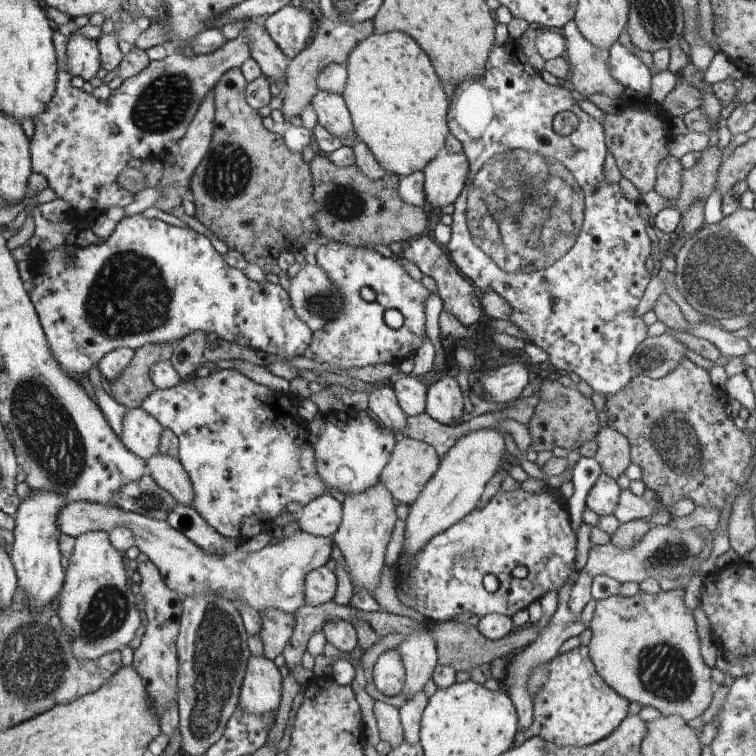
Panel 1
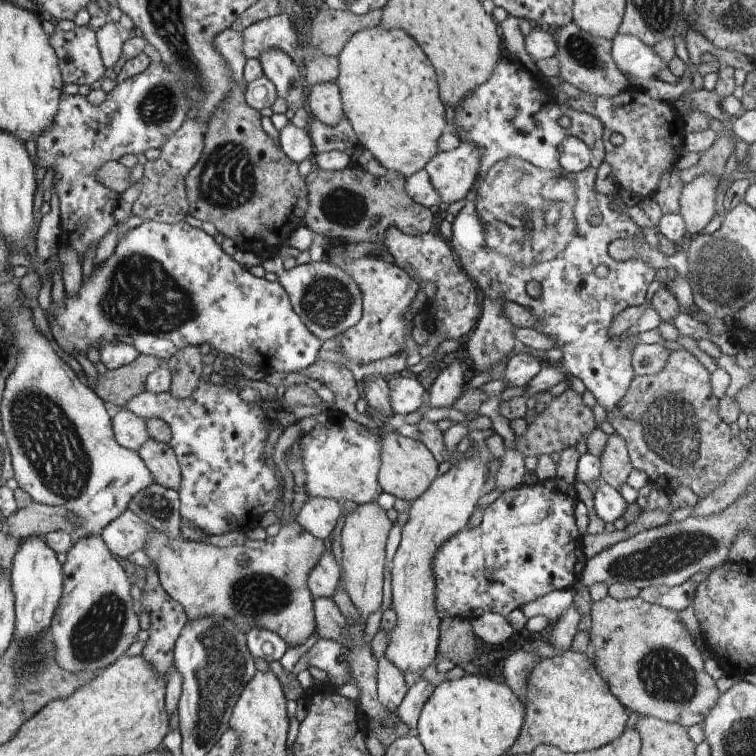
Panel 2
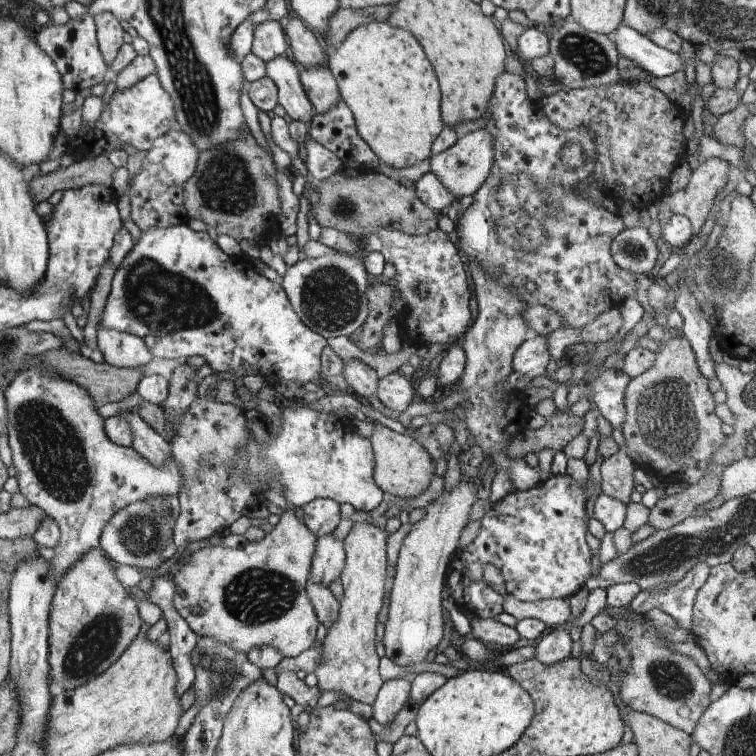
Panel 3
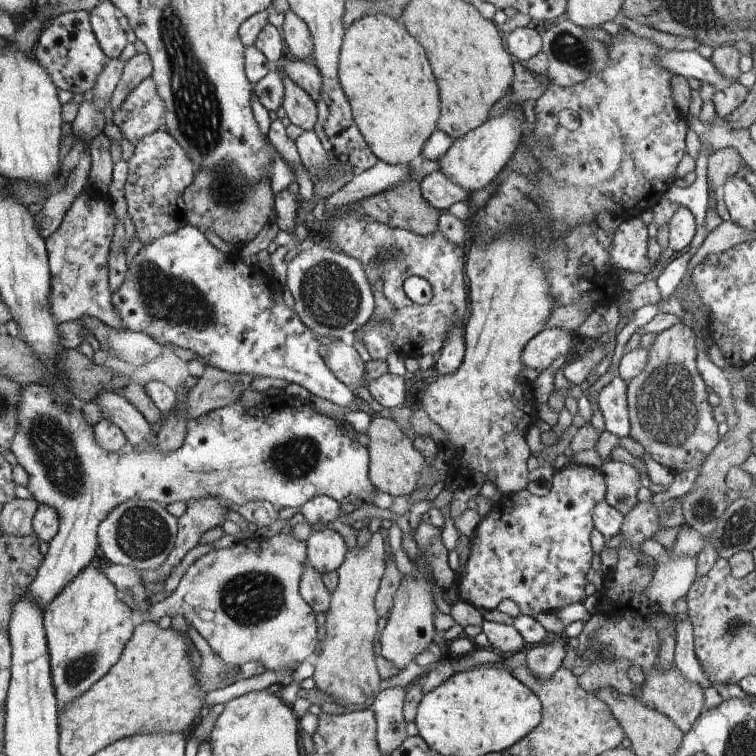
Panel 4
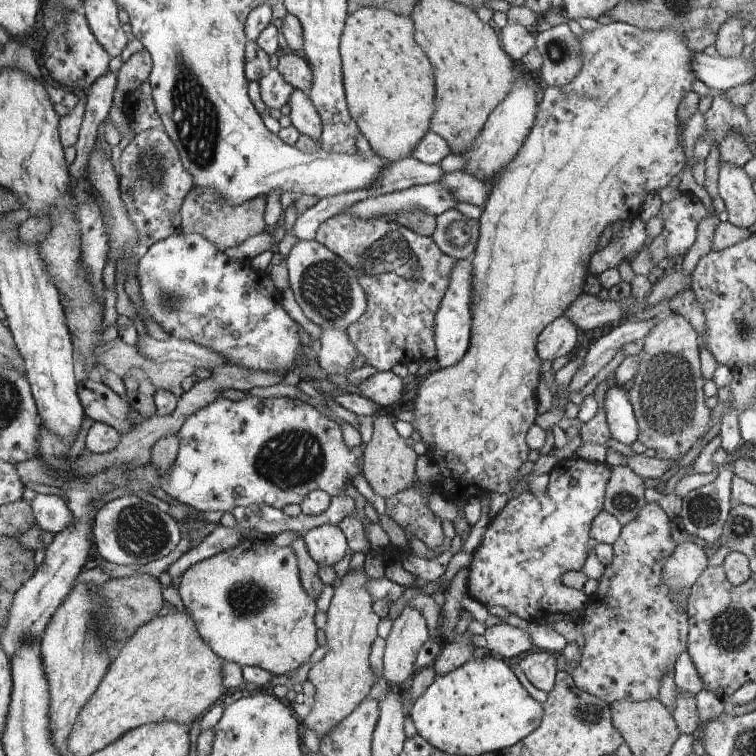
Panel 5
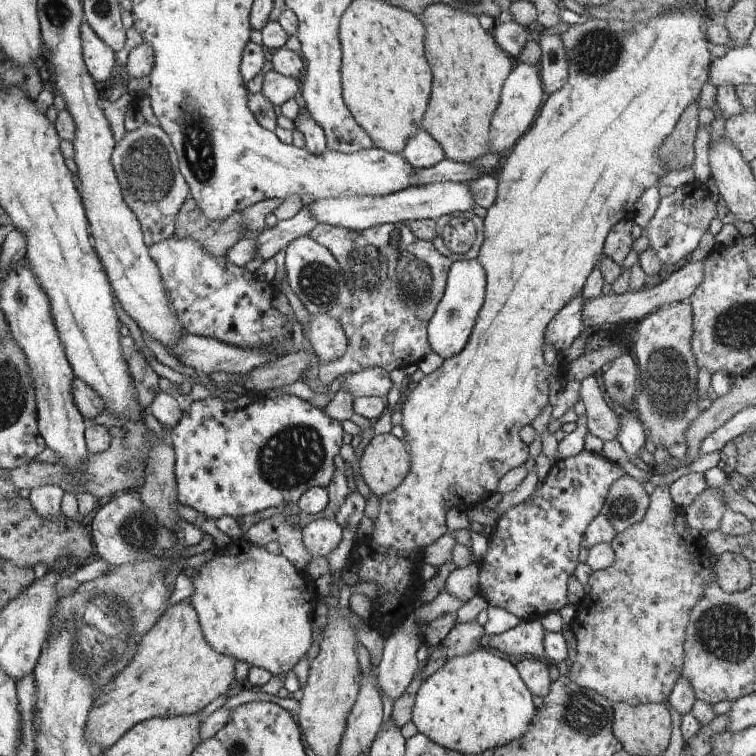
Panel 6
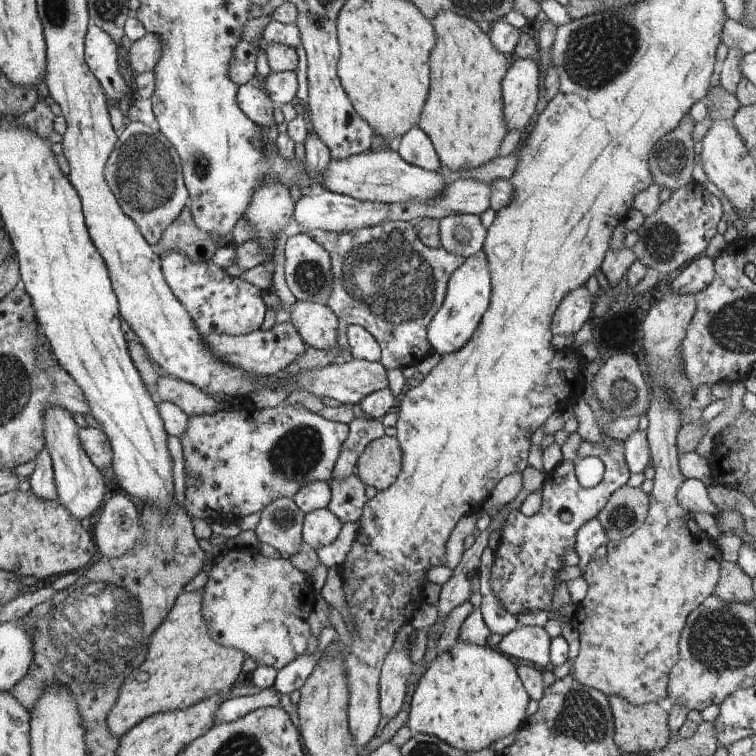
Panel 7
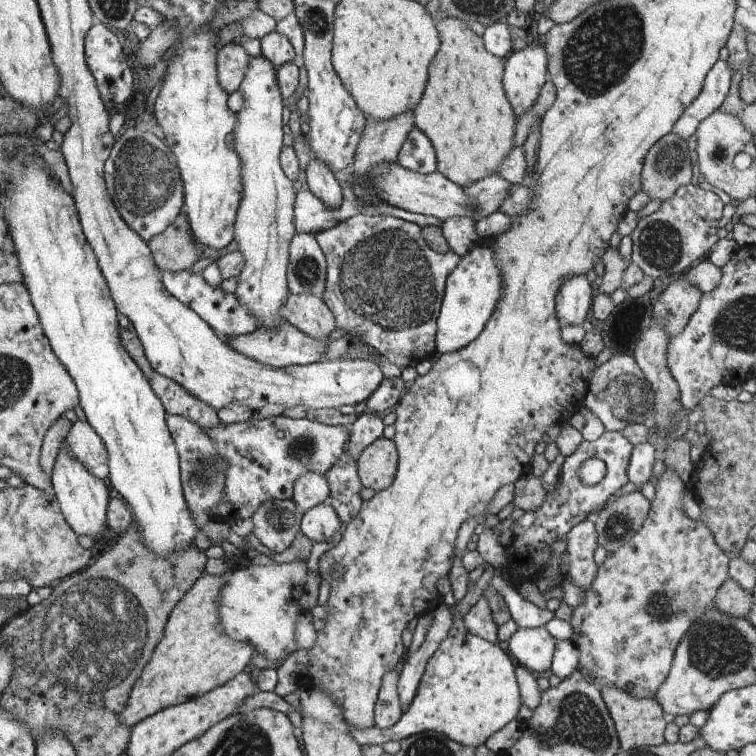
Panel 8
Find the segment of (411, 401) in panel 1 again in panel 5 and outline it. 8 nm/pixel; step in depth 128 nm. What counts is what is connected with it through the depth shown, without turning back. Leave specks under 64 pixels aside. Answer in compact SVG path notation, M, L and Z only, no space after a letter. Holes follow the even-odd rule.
M376 371L359 386L362 396L380 406L392 406L402 396L402 378L390 371Z

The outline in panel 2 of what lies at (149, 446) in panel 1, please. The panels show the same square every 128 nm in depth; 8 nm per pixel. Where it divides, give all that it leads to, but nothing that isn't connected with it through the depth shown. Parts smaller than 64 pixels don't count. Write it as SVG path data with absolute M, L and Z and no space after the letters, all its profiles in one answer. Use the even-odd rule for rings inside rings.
M120 410L111 420L115 437L123 448L138 452L150 438L146 420L134 416L130 410Z

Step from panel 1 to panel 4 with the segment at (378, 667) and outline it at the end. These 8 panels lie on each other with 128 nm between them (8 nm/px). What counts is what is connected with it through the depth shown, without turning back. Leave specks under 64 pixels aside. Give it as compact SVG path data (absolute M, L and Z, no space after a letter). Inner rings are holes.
M400 686L389 687L380 691L376 696L371 709L375 712L376 720L379 723L380 748L385 753L391 752L407 737L406 725L404 720L404 710L402 705L406 689Z

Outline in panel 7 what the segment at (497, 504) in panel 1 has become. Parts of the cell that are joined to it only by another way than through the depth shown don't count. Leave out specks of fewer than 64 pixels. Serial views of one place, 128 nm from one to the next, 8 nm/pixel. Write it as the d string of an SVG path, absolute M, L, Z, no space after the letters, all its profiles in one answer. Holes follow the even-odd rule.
M582 441L577 456L580 459L596 457L603 460L605 469L602 480L593 487L583 487L577 480L575 461L563 461L545 477L541 488L543 503L540 510L527 517L519 509L510 511L502 530L502 535L494 550L494 562L491 566L490 584L494 596L505 606L508 612L517 615L522 610L552 611L552 598L560 586L560 572L566 565L564 556L576 548L576 533L598 513L608 502L609 496L628 482L627 467L623 448L619 445L607 447L602 441L591 443ZM567 510L572 514L571 522L560 521L560 512Z

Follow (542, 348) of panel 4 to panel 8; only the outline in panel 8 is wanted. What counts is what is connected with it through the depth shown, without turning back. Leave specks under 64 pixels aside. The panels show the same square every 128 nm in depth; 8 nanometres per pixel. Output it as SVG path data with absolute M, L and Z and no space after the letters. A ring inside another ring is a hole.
M578 275L567 280L556 298L560 328L570 325L582 326L594 296L595 287L586 276Z

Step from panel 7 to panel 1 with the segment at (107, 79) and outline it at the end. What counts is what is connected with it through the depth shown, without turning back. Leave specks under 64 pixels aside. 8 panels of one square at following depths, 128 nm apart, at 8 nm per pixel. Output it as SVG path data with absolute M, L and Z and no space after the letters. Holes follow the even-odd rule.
M72 34L66 42L66 72L91 81L100 70L100 52L96 48L96 39L86 38L82 34Z

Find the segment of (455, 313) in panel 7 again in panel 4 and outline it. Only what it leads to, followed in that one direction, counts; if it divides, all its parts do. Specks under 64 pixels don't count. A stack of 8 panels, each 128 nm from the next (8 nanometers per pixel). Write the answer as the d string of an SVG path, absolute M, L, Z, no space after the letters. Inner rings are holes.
M463 326L451 329L448 340L439 351L440 357L436 360L434 367L439 375L451 375L459 370L466 358L466 341L463 335Z

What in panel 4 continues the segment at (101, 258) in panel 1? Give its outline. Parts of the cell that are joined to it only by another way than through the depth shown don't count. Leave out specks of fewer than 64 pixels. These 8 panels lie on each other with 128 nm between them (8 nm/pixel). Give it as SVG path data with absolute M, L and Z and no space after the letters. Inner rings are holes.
M186 224L143 246L127 265L124 282L110 297L126 329L147 334L166 348L189 348L213 367L232 375L283 378L340 406L360 402L351 388L328 368L319 353L322 344L302 318L286 306L282 286L276 279L258 270L258 266L247 266L238 250L229 254L220 251L198 227Z

